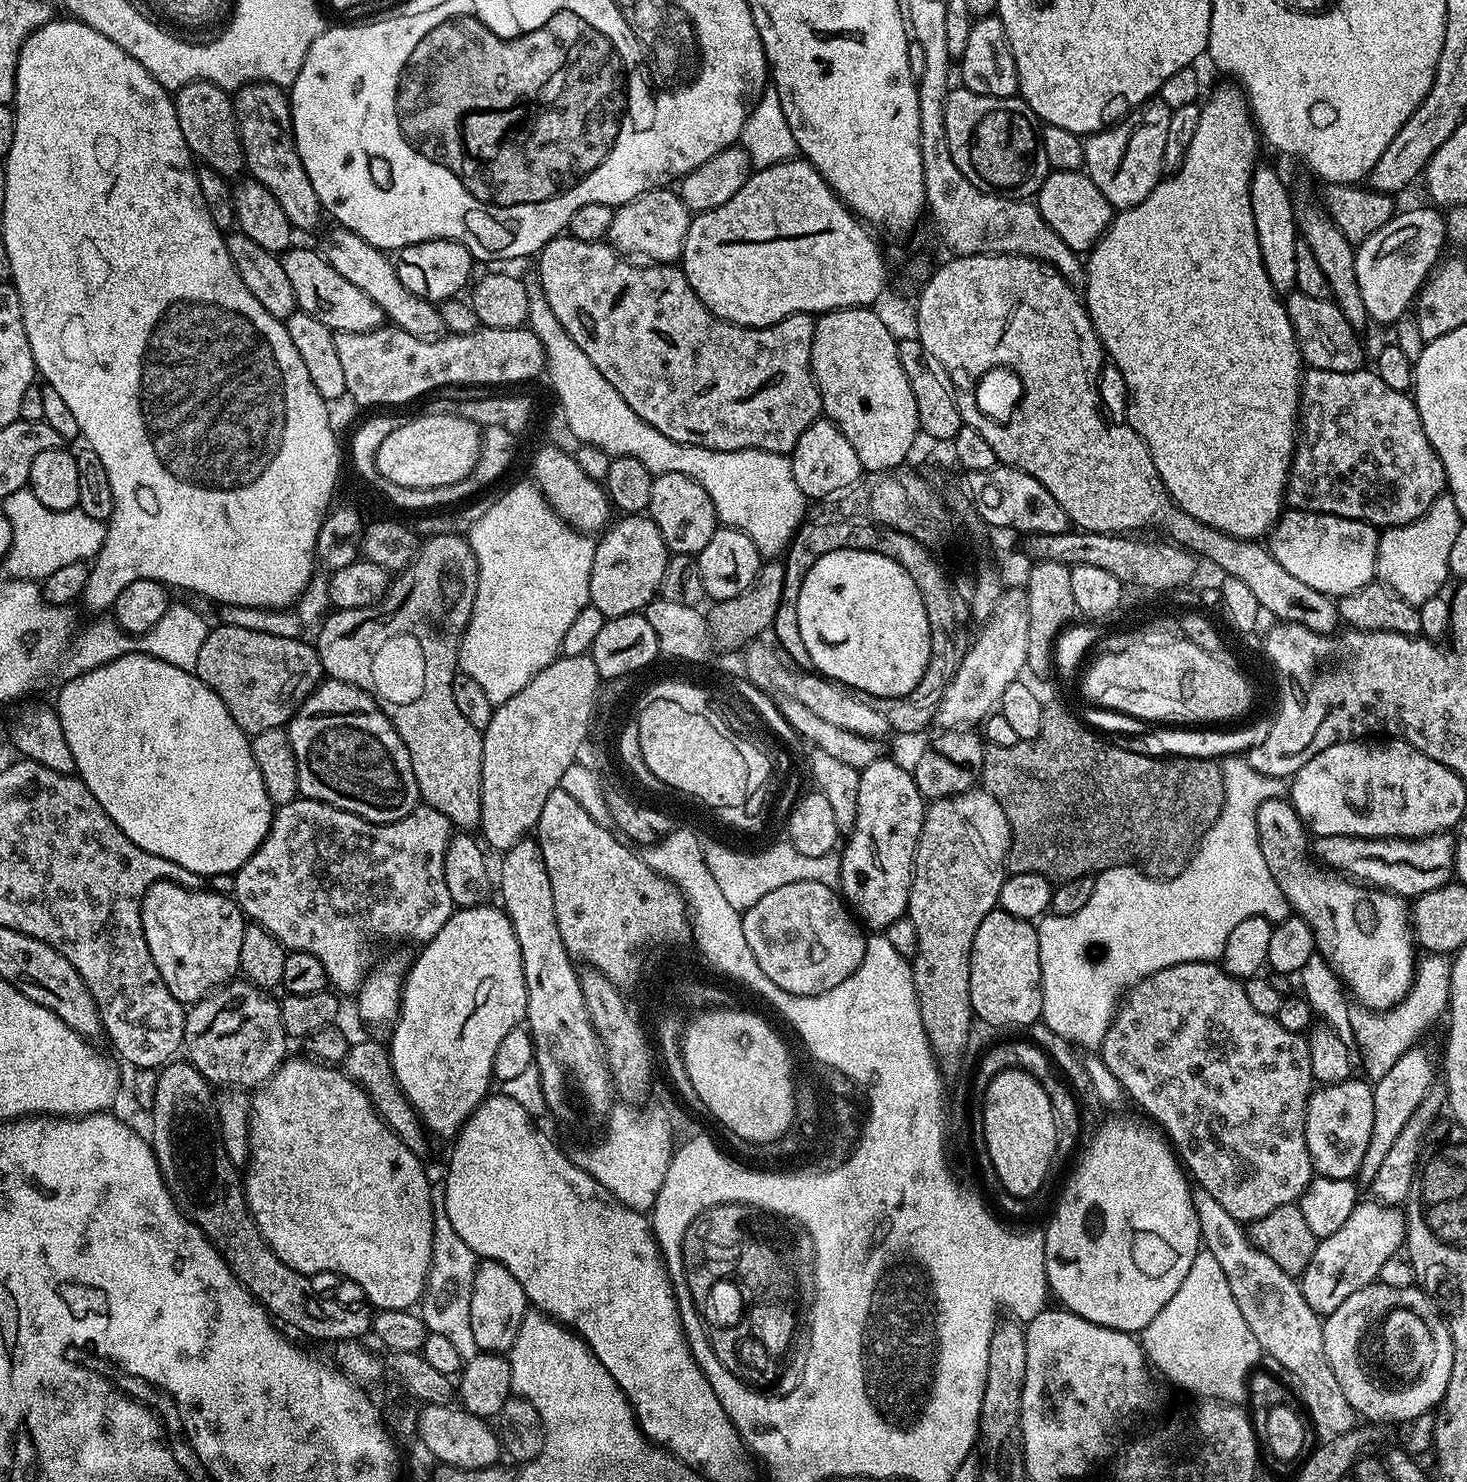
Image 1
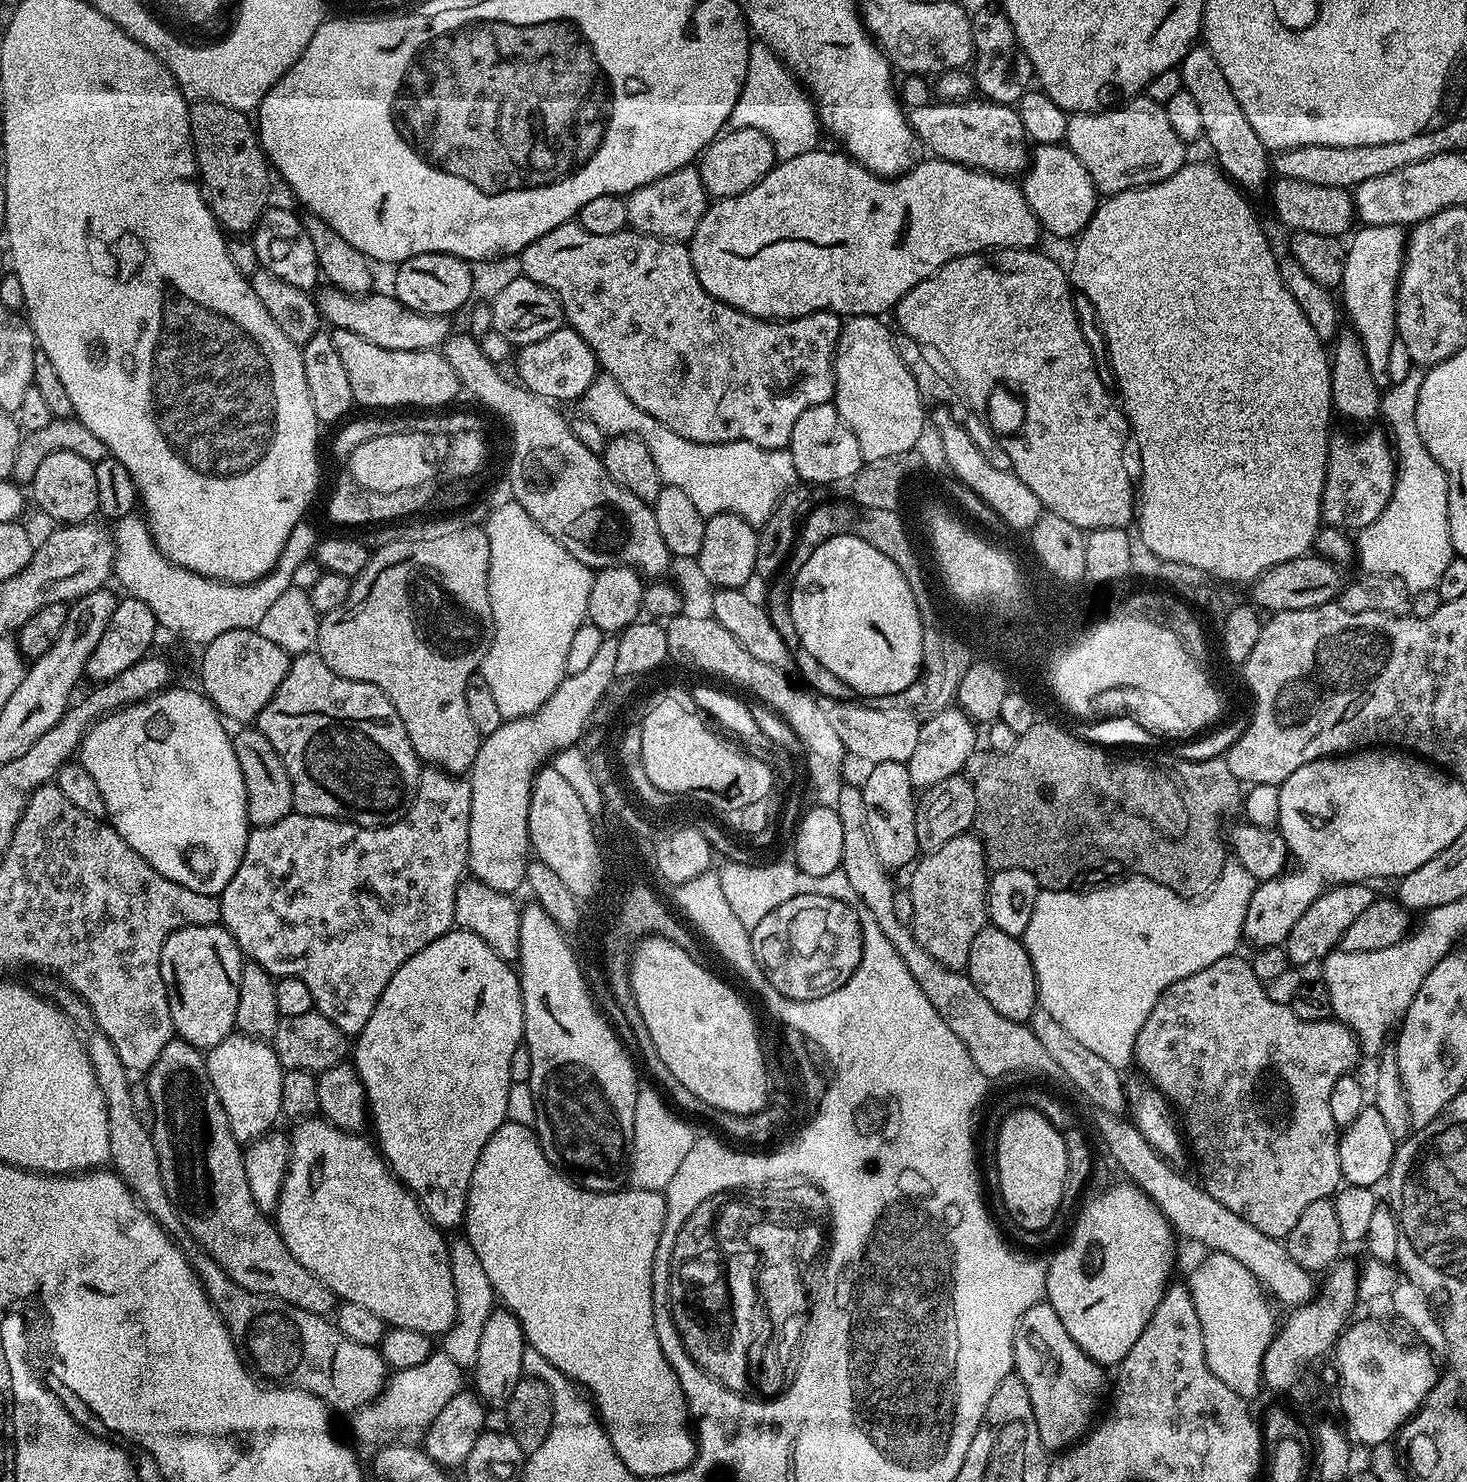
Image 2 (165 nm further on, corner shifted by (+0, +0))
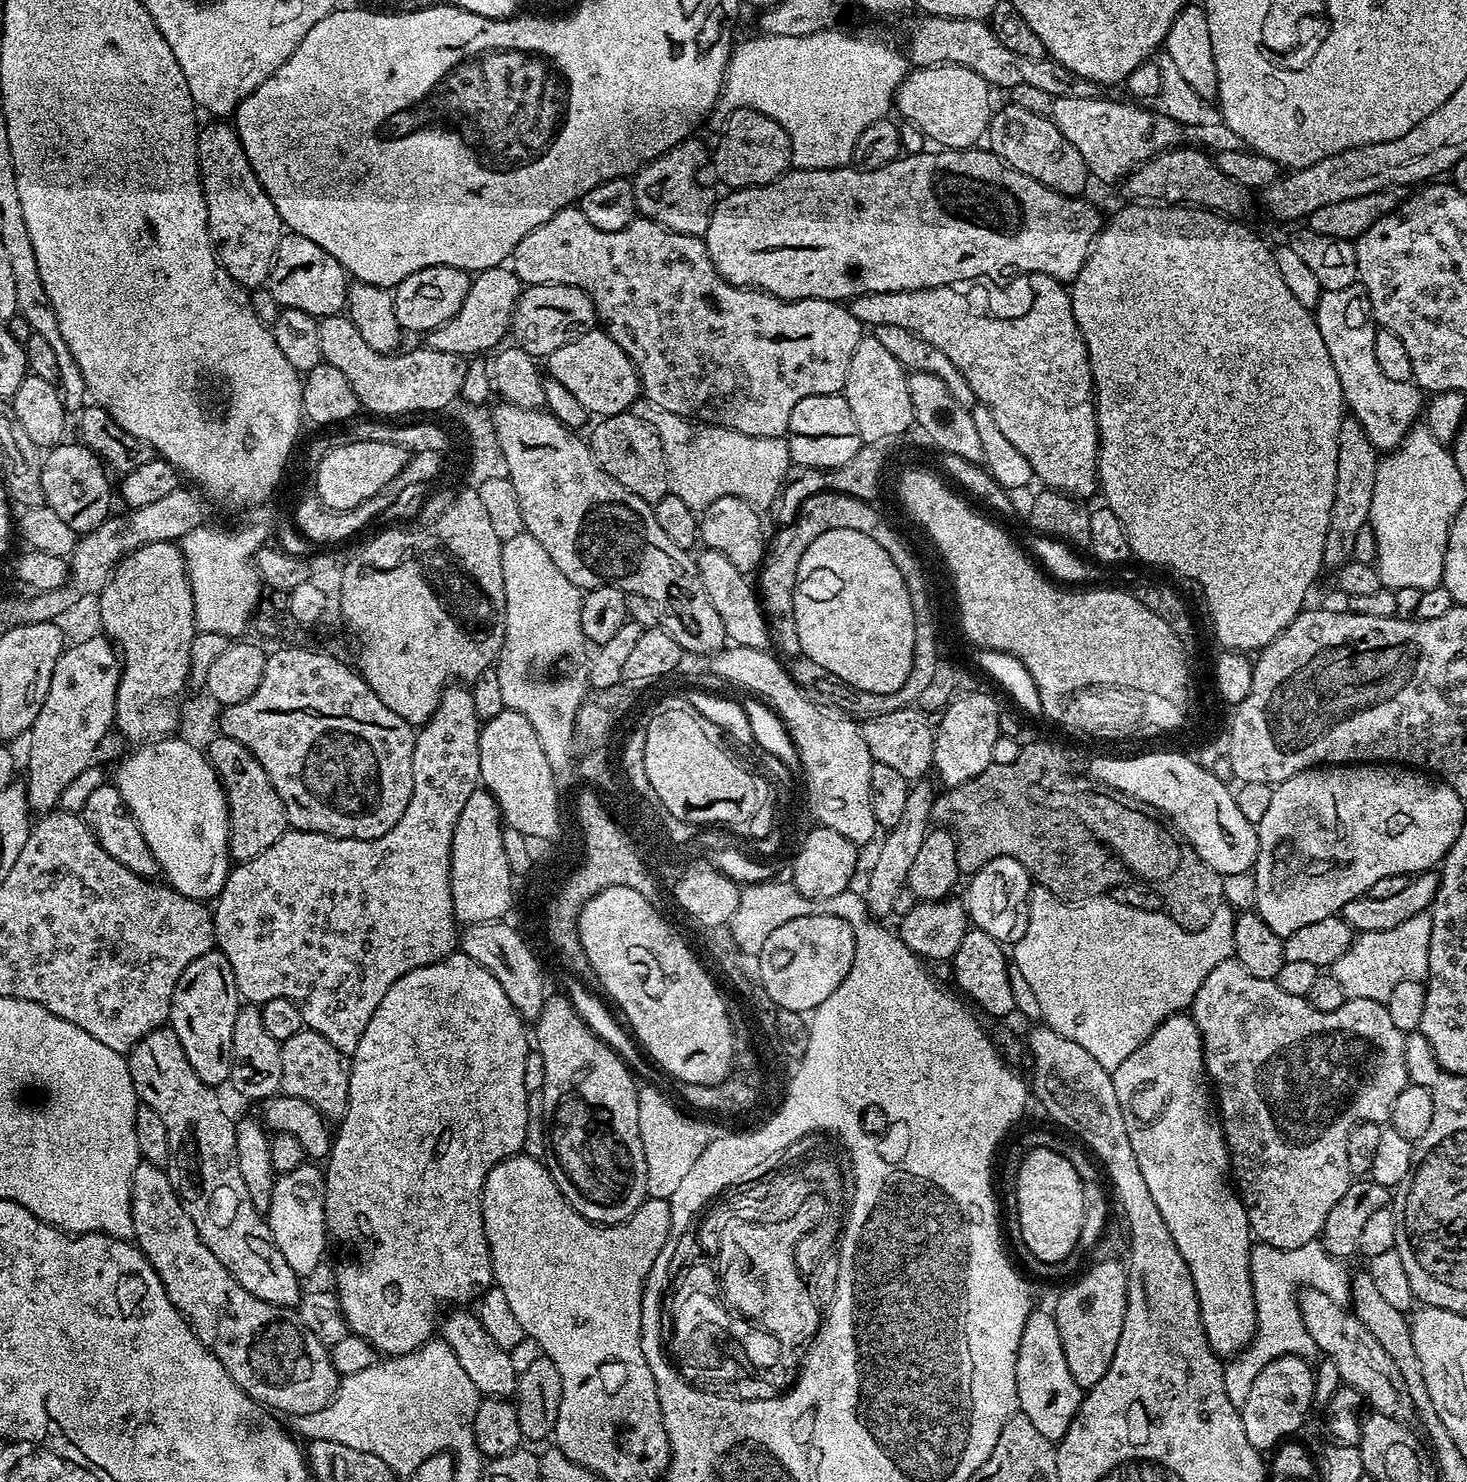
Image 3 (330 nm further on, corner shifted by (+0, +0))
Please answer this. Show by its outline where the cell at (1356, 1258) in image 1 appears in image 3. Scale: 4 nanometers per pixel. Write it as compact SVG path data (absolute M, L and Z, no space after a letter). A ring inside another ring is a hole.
M1303 1356L1274 1358L1252 1380L1246 1402L1239 1405L1242 1430L1246 1430L1250 1446L1264 1454L1275 1449L1281 1442L1295 1437L1295 1432L1303 1426L1308 1411L1314 1408L1315 1399L1313 1365Z

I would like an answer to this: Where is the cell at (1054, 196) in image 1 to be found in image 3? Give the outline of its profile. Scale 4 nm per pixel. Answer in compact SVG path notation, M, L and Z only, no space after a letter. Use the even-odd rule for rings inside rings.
M1011 102L1005 104L1005 108L997 107L993 111L992 121L988 124L986 144L991 155L999 156L1008 167L1036 180L1041 188L1061 192L1063 196L1079 197L1079 192L1090 183L1082 154L1074 150L1074 145L1048 116L1030 114L1030 110L1022 110L1022 106Z

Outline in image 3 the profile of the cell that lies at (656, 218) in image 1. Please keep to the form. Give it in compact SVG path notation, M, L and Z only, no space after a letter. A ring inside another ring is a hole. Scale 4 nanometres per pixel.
M689 138L645 164L632 180L639 215L656 221L671 232L703 237L708 229L710 203L708 204L707 198L704 197L696 175L699 174L700 167L707 165L709 160L709 149L704 149L696 138Z

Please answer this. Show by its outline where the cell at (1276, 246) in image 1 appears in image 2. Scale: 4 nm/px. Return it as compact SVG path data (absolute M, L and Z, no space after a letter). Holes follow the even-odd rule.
M1194 46L1184 55L1178 67L1184 91L1190 94L1190 98L1194 98L1194 102L1198 102L1203 139L1208 140L1212 147L1216 155L1215 163L1241 189L1260 188L1264 183L1265 187L1273 175L1270 149L1264 145L1262 138L1258 138L1258 134L1254 134L1254 126L1250 126L1246 114L1242 114L1242 106L1238 106L1238 98L1234 98L1234 90L1230 90L1230 82L1226 82L1212 51L1206 46Z

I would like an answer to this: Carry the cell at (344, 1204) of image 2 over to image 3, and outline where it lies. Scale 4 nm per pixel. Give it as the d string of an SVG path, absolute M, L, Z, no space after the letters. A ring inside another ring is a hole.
M452 1310L448 1317L443 1317L439 1325L439 1335L454 1350L454 1358L458 1358L459 1365L466 1370L467 1377L484 1398L512 1398L516 1396L518 1365L512 1361L512 1356L505 1345L494 1342L490 1334L484 1329L484 1323L479 1315L472 1310Z

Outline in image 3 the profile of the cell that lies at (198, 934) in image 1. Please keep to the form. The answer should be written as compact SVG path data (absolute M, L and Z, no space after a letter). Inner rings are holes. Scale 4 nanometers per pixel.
M213 950L194 958L178 978L172 995L168 1019L182 1050L194 1066L194 1074L202 1082L220 1086L228 1080L232 1069L232 1043L234 1042L234 1018L242 1007L242 997L234 982L234 970L219 950Z

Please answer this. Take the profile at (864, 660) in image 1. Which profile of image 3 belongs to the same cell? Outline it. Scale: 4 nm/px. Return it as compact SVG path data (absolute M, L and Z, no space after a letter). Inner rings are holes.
M826 530L806 546L795 578L794 622L798 622L800 652L857 692L890 694L898 690L906 682L915 656L915 616L906 582L890 554L858 530Z

